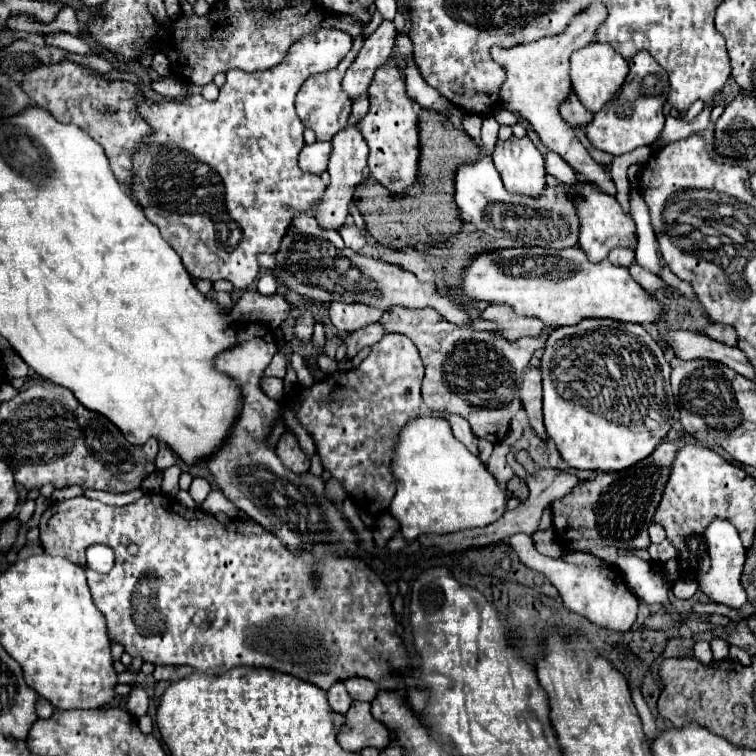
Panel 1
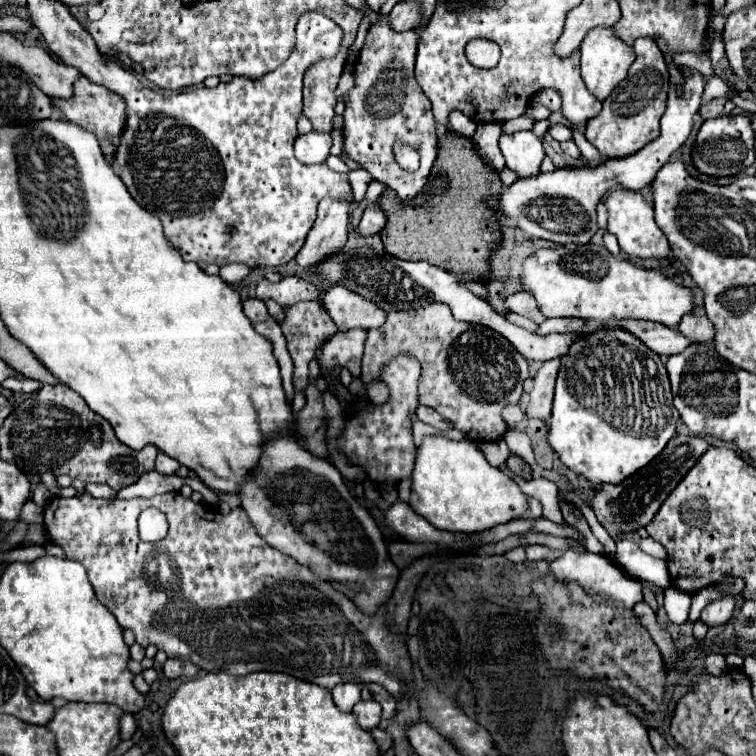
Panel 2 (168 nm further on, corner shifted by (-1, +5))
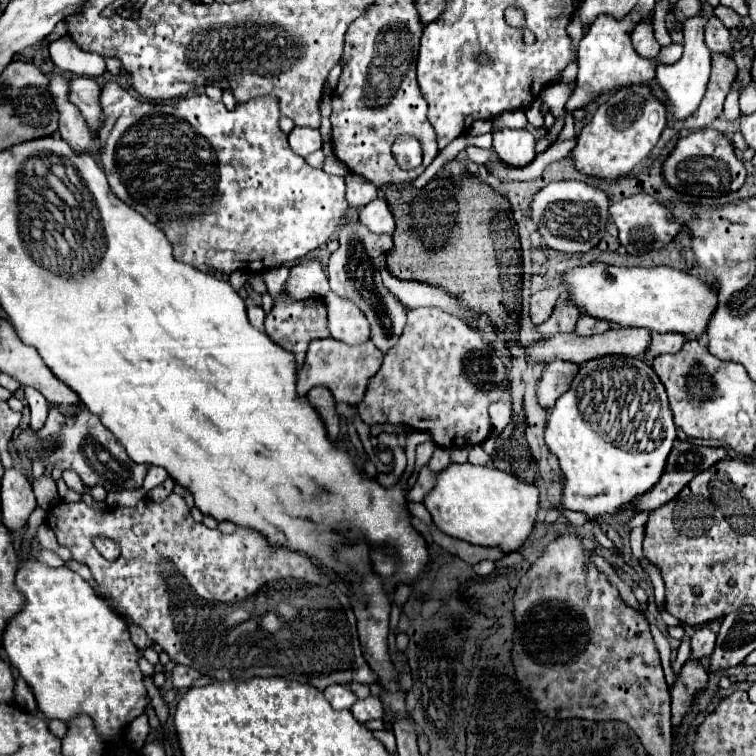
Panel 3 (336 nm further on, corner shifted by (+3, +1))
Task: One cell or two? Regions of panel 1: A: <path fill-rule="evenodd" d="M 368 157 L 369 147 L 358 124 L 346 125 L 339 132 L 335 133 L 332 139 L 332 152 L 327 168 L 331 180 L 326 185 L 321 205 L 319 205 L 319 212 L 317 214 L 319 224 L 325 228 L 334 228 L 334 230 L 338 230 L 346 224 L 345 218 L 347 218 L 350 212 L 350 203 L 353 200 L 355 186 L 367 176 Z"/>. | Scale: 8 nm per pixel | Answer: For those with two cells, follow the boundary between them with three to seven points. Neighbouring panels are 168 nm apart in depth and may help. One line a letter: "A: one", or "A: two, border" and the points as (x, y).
A: one

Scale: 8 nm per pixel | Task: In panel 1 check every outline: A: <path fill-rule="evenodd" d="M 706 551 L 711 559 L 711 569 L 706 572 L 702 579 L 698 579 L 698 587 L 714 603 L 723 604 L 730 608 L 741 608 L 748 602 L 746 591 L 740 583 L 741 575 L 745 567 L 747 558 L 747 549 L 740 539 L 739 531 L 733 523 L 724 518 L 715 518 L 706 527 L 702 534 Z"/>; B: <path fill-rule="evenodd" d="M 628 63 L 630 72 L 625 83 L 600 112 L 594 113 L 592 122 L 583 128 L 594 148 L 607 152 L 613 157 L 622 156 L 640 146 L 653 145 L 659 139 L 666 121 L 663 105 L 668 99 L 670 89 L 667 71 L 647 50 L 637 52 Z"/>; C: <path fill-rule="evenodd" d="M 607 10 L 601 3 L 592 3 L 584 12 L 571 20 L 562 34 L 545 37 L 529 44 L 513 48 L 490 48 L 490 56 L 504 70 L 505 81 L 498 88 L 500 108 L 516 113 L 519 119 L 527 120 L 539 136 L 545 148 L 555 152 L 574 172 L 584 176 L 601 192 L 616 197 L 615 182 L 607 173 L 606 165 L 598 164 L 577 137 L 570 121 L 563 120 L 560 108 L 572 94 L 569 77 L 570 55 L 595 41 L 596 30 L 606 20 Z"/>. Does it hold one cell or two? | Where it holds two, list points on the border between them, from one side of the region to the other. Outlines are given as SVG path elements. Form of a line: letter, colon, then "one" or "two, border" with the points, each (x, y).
A: one
B: one
C: one

